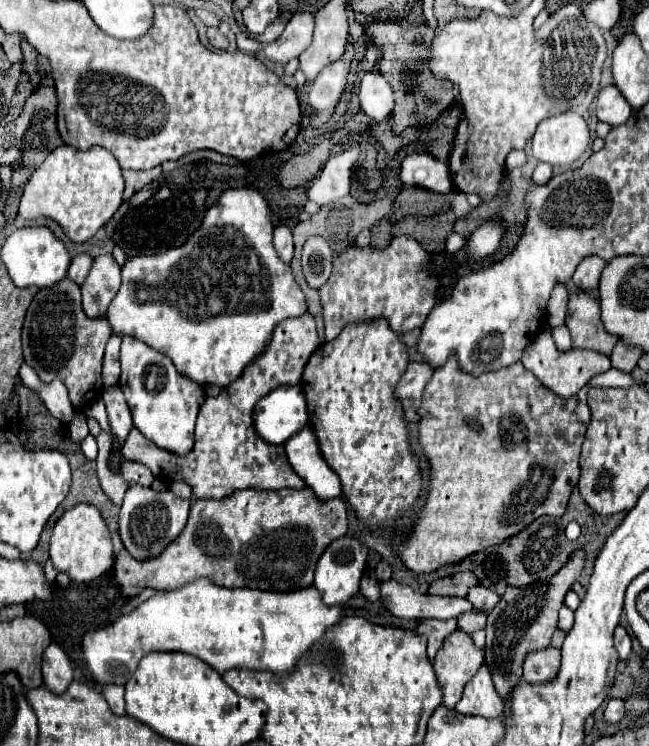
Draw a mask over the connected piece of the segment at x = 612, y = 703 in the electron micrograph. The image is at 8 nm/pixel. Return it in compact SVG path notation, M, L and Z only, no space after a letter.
M611 698L605 710L605 720L609 724L617 724L621 722L621 718L625 716L625 708L623 708L623 700L621 698Z

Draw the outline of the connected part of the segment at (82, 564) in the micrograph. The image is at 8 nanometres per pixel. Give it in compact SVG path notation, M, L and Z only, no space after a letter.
M77 504L67 510L55 524L51 534L51 560L59 572L67 572L73 584L89 584L109 572L115 564L109 528L101 512L93 504Z

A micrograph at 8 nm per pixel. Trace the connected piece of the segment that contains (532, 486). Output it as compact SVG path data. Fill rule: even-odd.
M453 358L447 360L447 364L439 370L433 372L429 384L423 390L423 402L421 408L417 410L417 414L421 416L419 420L419 444L423 450L423 456L427 458L429 464L429 492L427 492L427 500L425 504L417 510L417 520L411 526L411 530L407 532L407 536L395 546L397 556L401 558L401 562L405 564L405 568L409 568L411 572L433 572L441 566L455 566L461 560L465 560L471 554L483 552L489 546L501 544L501 540L507 540L511 536L515 536L517 532L521 532L525 526L531 524L531 520L549 514L549 516L563 516L565 506L569 502L571 490L575 488L577 480L579 480L579 452L581 452L581 444L585 440L585 430L589 424L589 406L587 406L587 388L583 388L579 394L575 394L573 398L561 398L557 396L553 390L545 388L541 384L541 380L537 380L533 376L533 372L529 372L527 368L523 368L521 362L497 370L497 372L487 372L481 376L469 376L463 372L457 372L457 362ZM511 510L517 512L517 518L513 518L513 522L503 520L503 516L515 516L511 514Z

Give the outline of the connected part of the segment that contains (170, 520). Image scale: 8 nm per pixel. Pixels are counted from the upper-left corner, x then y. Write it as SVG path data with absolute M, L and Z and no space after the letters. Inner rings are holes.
M131 484L121 512L119 512L119 534L127 552L137 560L147 560L161 554L163 546L181 534L187 524L189 500L177 498L171 490L157 492L153 488L145 488L141 484Z

